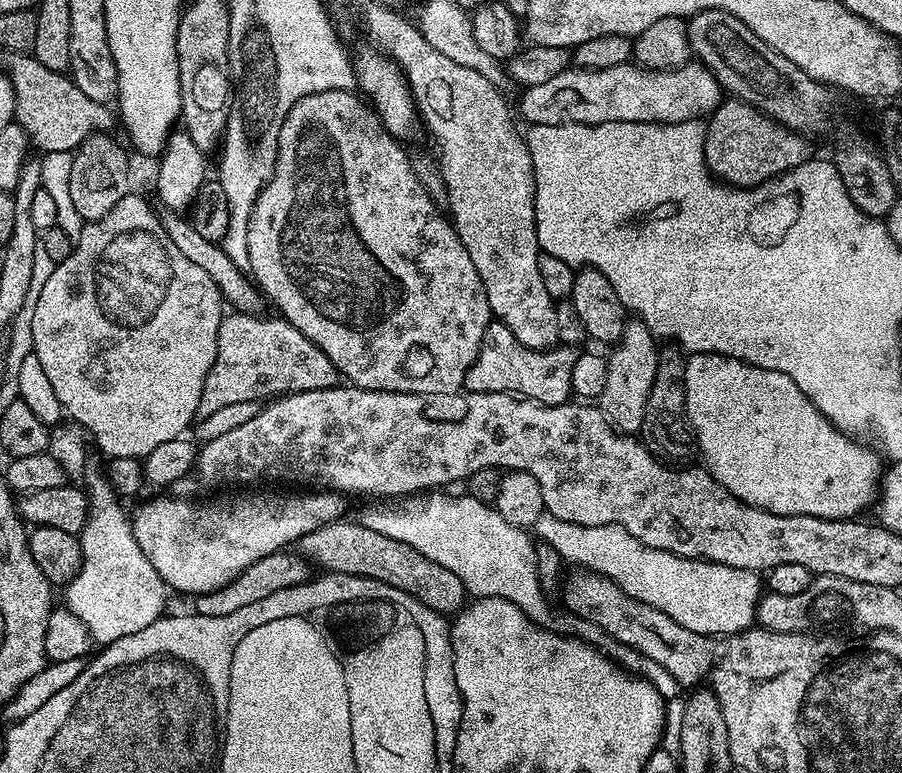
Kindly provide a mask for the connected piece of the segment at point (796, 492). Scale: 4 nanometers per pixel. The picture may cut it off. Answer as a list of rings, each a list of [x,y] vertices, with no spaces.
[[[697,352],[689,355],[684,369],[686,370],[686,378],[684,379],[686,382],[686,410],[688,411],[688,423],[692,425],[695,447],[698,449],[699,455],[700,452],[704,455],[702,464],[706,471],[708,471],[719,484],[726,486],[726,490],[730,490],[730,494],[734,494],[734,498],[738,498],[742,502],[746,502],[755,508],[766,510],[770,514],[813,516],[814,518],[826,518],[827,520],[851,520],[859,517],[861,515],[859,512],[862,511],[871,500],[873,503],[873,501],[877,499],[878,485],[882,479],[882,467],[880,468],[879,458],[876,457],[870,449],[863,448],[863,446],[868,446],[857,442],[853,437],[845,436],[843,432],[839,432],[839,430],[812,405],[810,398],[806,398],[806,394],[802,394],[802,390],[798,390],[798,386],[794,386],[794,382],[790,378],[786,378],[786,374],[759,368],[753,364],[735,360],[734,358],[723,356],[717,352]]]

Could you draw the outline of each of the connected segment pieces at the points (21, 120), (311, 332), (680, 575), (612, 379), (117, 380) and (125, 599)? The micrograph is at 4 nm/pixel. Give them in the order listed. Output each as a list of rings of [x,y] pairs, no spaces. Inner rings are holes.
[[[4,52],[3,71],[12,78],[16,99],[15,123],[26,130],[31,147],[45,152],[75,153],[81,142],[88,136],[104,134],[114,124],[114,112],[108,104],[94,102],[86,98],[82,90],[73,82],[71,75],[54,70],[46,70],[42,62],[26,52]]]
[[[322,90],[301,98],[284,119],[276,154],[276,169],[271,180],[264,185],[260,197],[256,199],[248,223],[247,267],[252,268],[250,276],[258,285],[259,291],[276,303],[276,308],[280,311],[277,313],[295,328],[302,330],[302,334],[306,334],[306,338],[310,338],[310,342],[314,342],[314,346],[318,346],[318,350],[322,350],[322,354],[326,354],[330,362],[334,362],[341,377],[349,385],[371,392],[459,393],[464,388],[464,379],[470,366],[478,358],[482,338],[494,317],[488,295],[482,286],[482,278],[474,262],[470,262],[466,246],[462,246],[451,219],[443,211],[436,212],[437,201],[425,190],[418,174],[414,174],[411,155],[407,151],[404,153],[400,144],[403,143],[384,129],[384,123],[376,115],[375,107],[365,103],[355,91]]]
[[[546,511],[534,525],[534,536],[541,545],[558,553],[565,565],[576,564],[572,566],[597,572],[630,594],[630,598],[638,598],[638,602],[646,602],[646,606],[670,614],[670,618],[686,626],[686,630],[707,636],[733,636],[735,632],[744,632],[756,624],[756,603],[762,595],[759,572],[709,560],[682,558],[638,542],[638,538],[616,524],[583,528],[562,522]]]
[[[632,318],[625,323],[623,334],[609,352],[612,353],[606,356],[606,386],[600,395],[598,407],[617,432],[639,433],[646,414],[646,398],[650,398],[650,386],[654,386],[654,373],[658,370],[660,348],[657,337],[639,318]]]
[[[126,194],[122,198],[122,202],[118,202],[118,206],[114,206],[114,210],[110,210],[110,214],[106,214],[100,220],[93,220],[83,225],[84,229],[77,235],[74,240],[74,247],[70,258],[66,258],[63,262],[56,265],[54,274],[50,274],[50,278],[46,278],[46,286],[42,286],[42,294],[38,294],[38,302],[34,306],[34,318],[32,319],[32,350],[36,354],[38,360],[42,364],[42,369],[46,370],[46,375],[50,378],[50,383],[54,388],[54,395],[58,398],[63,408],[63,415],[69,421],[80,424],[84,428],[85,433],[90,437],[91,443],[97,444],[108,458],[134,458],[140,460],[148,456],[152,450],[161,446],[162,442],[168,442],[171,439],[178,439],[185,435],[184,432],[193,427],[194,421],[197,419],[196,411],[200,405],[202,398],[202,386],[206,382],[206,374],[210,374],[210,366],[214,366],[214,358],[216,357],[216,343],[218,342],[218,326],[222,319],[222,311],[220,312],[220,304],[222,305],[222,297],[220,295],[220,287],[214,282],[214,278],[210,278],[210,274],[206,274],[206,270],[202,270],[202,266],[198,266],[194,262],[190,262],[190,258],[186,258],[186,254],[182,254],[182,250],[178,250],[178,246],[174,246],[174,242],[170,242],[170,238],[166,234],[166,230],[160,224],[159,215],[143,200],[140,196],[132,196]],[[92,274],[100,276],[100,294],[102,296],[102,304],[108,310],[110,316],[118,318],[124,324],[136,326],[138,322],[138,330],[140,330],[140,348],[134,350],[134,354],[128,356],[128,362],[124,358],[116,360],[108,360],[104,356],[104,360],[94,352],[88,358],[88,348],[74,348],[74,334],[64,334],[64,328],[68,328],[70,324],[86,318],[92,310]]]
[[[103,471],[90,472],[87,473],[89,476],[88,484],[86,483],[88,520],[84,523],[84,529],[78,533],[84,560],[80,563],[76,577],[63,589],[63,603],[78,618],[82,618],[82,622],[86,622],[86,630],[90,630],[93,641],[103,646],[113,644],[118,638],[126,638],[126,634],[138,634],[138,630],[146,630],[146,626],[165,615],[166,585],[135,541],[129,513],[124,513],[124,508],[120,505],[121,497],[112,488],[108,476]]]

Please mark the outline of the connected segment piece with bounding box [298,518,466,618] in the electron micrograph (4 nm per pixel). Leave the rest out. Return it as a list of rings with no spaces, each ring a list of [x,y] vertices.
[[[341,518],[320,529],[311,530],[298,541],[299,555],[309,565],[316,567],[317,564],[320,570],[378,579],[394,590],[405,591],[409,601],[425,604],[445,618],[464,607],[466,593],[458,574],[450,574],[446,566],[438,566],[438,562],[414,550],[414,546],[406,546],[406,542],[386,538],[386,534],[378,534],[378,530],[370,530],[365,524],[352,520]]]

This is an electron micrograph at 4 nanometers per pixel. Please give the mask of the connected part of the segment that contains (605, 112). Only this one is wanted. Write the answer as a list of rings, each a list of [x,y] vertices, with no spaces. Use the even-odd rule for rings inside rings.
[[[635,62],[605,68],[569,66],[550,78],[550,82],[530,86],[519,94],[518,116],[528,126],[602,122],[677,124],[707,118],[722,103],[722,89],[716,75],[699,62],[681,64],[671,70],[641,68]]]

